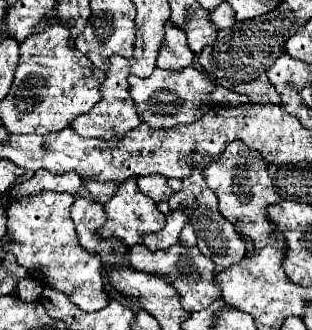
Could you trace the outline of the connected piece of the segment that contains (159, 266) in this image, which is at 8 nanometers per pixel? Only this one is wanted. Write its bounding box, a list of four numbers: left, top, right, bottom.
[129,243,221,311]

